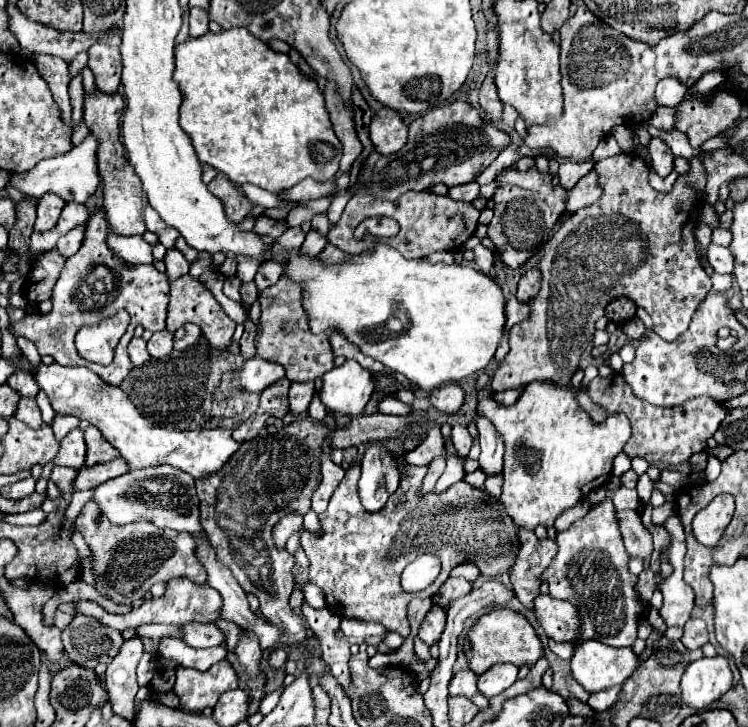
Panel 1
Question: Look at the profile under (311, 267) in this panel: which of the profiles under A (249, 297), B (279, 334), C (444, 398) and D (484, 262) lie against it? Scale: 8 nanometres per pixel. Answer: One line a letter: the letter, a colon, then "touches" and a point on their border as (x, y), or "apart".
A: apart
B: touches (303, 304)
C: touches (443, 384)
D: touches (478, 270)

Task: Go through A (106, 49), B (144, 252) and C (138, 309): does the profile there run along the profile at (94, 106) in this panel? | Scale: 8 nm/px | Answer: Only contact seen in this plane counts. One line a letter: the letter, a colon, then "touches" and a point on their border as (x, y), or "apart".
A: touches (106, 93)
B: touches (127, 235)
C: touches (107, 219)

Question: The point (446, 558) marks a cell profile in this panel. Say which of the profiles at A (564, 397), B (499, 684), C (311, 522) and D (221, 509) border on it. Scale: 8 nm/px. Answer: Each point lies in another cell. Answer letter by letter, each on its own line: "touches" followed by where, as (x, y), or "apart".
A: touches (508, 513)
B: apart
C: touches (306, 529)
D: touches (277, 522)

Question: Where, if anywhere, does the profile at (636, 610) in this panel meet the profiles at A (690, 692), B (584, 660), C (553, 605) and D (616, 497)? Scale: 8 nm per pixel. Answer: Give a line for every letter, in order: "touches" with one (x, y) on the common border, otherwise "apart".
A: apart
B: touches (603, 643)
C: touches (576, 609)
D: touches (612, 503)

